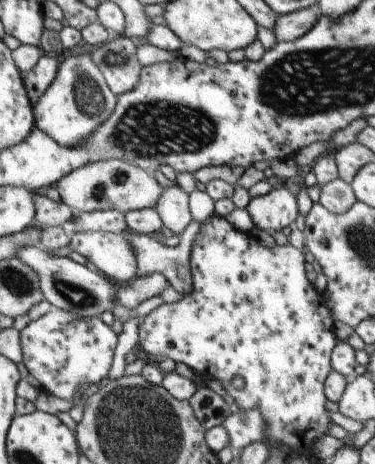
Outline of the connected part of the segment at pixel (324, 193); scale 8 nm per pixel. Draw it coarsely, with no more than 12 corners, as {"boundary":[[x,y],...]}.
{"boundary":[[338,177],[320,187],[320,203],[345,214],[358,201],[351,183]]}

